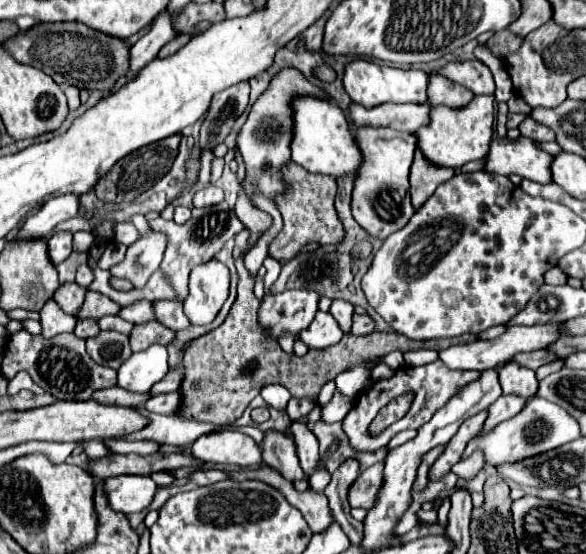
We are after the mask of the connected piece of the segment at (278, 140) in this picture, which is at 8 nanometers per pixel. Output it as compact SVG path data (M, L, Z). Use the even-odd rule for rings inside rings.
M293 69L281 71L281 75L277 75L277 79L273 79L273 83L269 85L269 91L265 91L265 95L261 95L261 99L257 99L257 103L251 107L249 119L237 137L237 149L241 151L243 161L247 165L247 177L243 183L249 197L255 189L251 183L257 183L257 189L269 199L275 199L277 193L285 191L285 183L281 179L281 167L289 161L289 139L291 139L291 127L293 127L289 101L295 95L313 95L319 99L329 99L325 91L309 83L299 71L293 71ZM265 163L271 165L269 171L263 171Z

